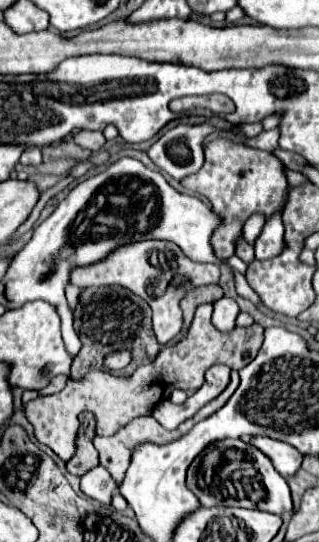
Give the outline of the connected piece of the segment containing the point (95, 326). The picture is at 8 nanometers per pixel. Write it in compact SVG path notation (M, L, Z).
M92 287L84 289L80 295L80 303L74 311L74 329L80 335L82 349L72 361L70 377L82 379L90 369L102 369L102 357L106 357L106 349L128 349L132 351L132 361L124 369L126 377L132 375L138 367L144 363L150 363L160 351L162 345L156 341L156 335L152 331L152 319L150 319L150 307L146 301L136 297L124 287Z

